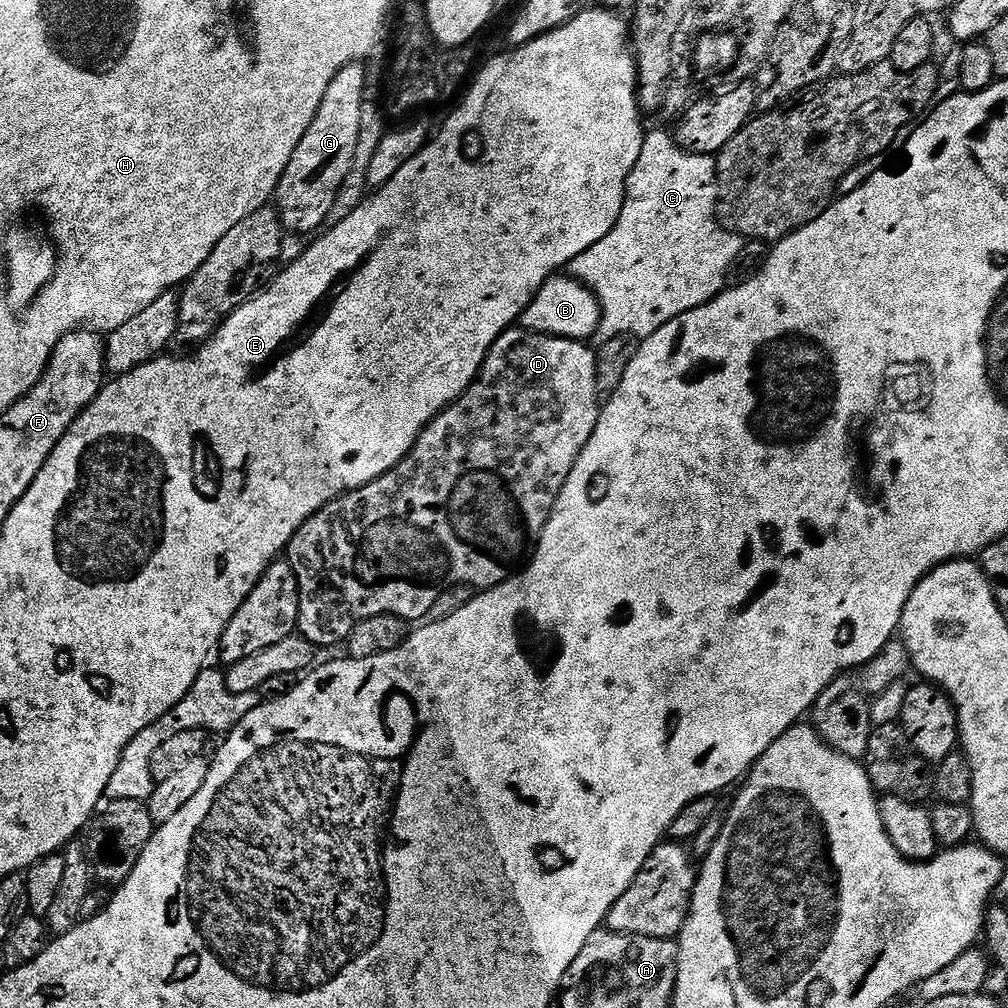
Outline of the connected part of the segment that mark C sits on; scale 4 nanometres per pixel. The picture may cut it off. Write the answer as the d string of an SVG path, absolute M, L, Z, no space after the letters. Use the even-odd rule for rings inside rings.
M649 131L645 135L642 142L642 154L638 154L638 162L634 162L634 170L628 176L622 214L618 218L614 230L610 230L610 234L606 234L606 238L602 238L602 242L594 242L594 246L590 246L590 250L578 254L578 258L571 260L566 269L567 275L571 276L573 280L578 280L580 283L585 284L596 296L596 301L600 303L598 336L601 341L609 340L615 336L635 336L637 338L653 336L662 326L666 326L666 322L670 322L690 310L694 310L706 302L715 300L724 291L729 283L728 271L731 270L732 263L739 258L740 251L743 250L746 240L739 232L731 232L731 230L721 224L718 215L719 199L720 186L716 183L716 161L713 157L699 156L693 152L687 152L684 148L679 148L671 131Z

